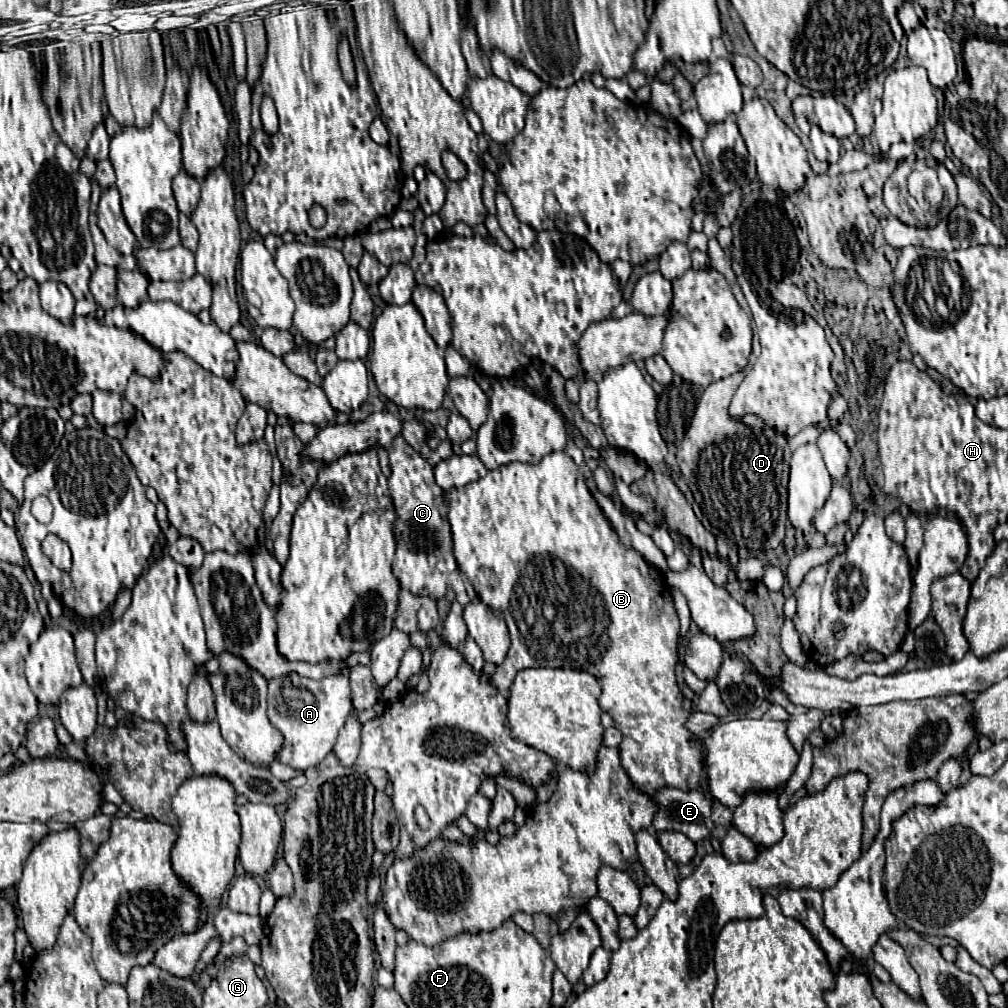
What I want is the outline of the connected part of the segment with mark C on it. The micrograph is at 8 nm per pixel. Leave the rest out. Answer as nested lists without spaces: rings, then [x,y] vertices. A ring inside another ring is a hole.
[[[403,437],[393,441],[389,449],[389,461],[391,475],[387,481],[395,511],[399,515],[395,521],[397,551],[393,559],[393,573],[403,589],[437,601],[447,591],[447,577],[457,571],[443,489],[435,483],[433,467],[419,453],[415,453],[415,449]]]

